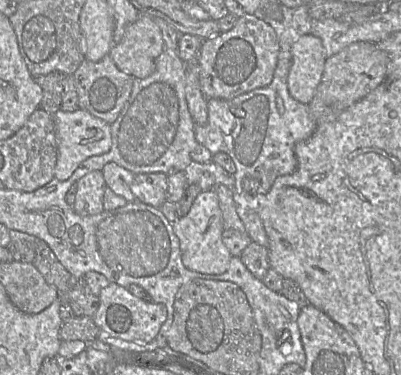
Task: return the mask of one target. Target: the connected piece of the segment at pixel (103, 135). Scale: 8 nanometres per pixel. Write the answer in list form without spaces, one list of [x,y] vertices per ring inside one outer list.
[[[81,108],[67,112],[59,109],[53,114],[58,155],[54,169],[54,178],[67,180],[79,165],[91,156],[101,155],[109,151],[112,144],[110,124],[97,118]]]

